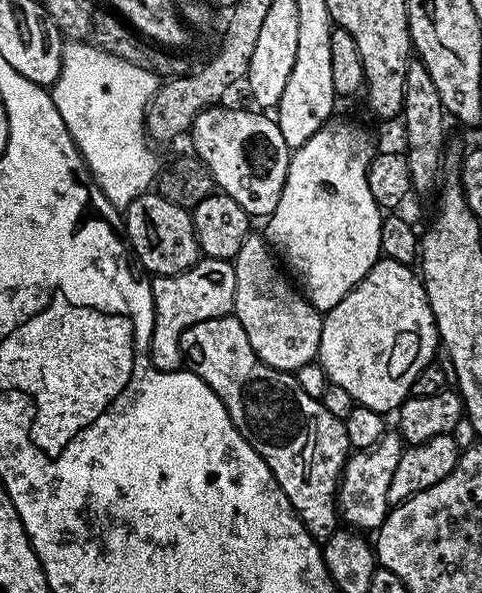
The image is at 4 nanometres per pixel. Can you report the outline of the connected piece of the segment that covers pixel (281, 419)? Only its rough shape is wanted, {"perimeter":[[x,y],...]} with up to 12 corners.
{"perimeter":[[236,316],[181,334],[318,543],[339,529],[344,421]]}

